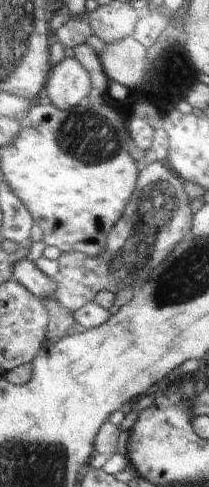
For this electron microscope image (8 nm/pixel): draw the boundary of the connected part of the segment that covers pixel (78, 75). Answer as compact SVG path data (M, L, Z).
M66 58L55 64L52 75L49 75L48 86L45 87L51 105L61 110L79 105L89 91L91 79L78 58Z

